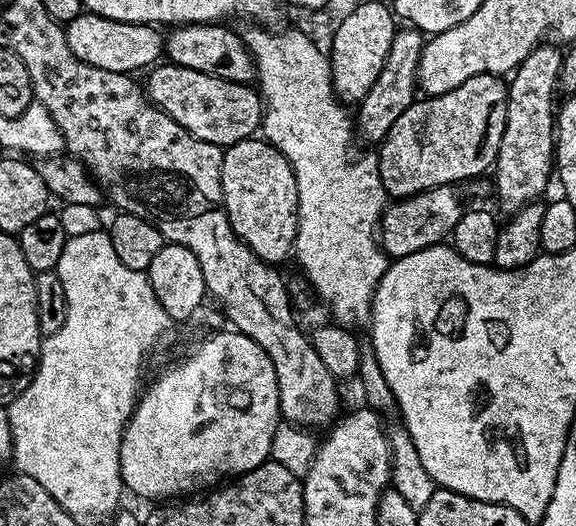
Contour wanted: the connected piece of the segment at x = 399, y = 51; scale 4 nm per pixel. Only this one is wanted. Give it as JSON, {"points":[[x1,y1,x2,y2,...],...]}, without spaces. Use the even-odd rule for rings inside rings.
{"points":[[411,26,397,27,394,34,394,42,390,42,390,54,386,54,386,62,382,62,382,70,378,73,378,79,374,86,370,86,370,94,362,98,358,105,358,111,354,116,354,128,361,141,369,140,369,145,379,145,386,138,390,126,398,122,402,110,411,106,418,96,416,75,418,74,418,62,422,58,425,33,419,28],[361,136,361,137,360,137]]}

